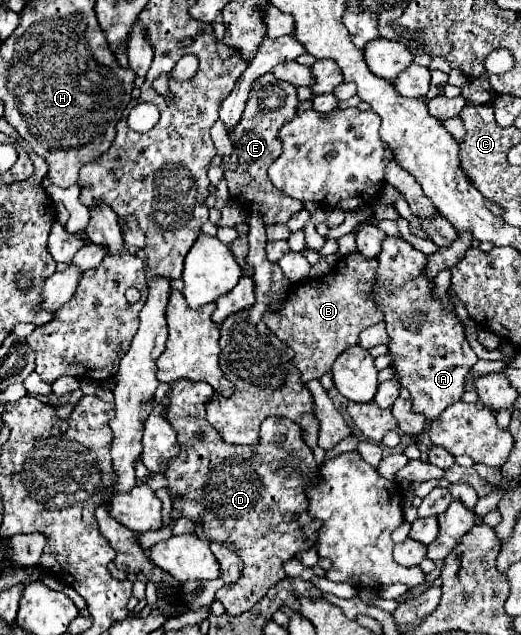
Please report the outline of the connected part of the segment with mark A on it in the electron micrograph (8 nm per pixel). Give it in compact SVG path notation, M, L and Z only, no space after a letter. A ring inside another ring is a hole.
M385 236L383 250L379 254L377 282L373 286L373 300L385 312L387 334L391 336L389 352L395 356L395 368L399 372L403 386L411 392L413 410L423 412L425 418L432 422L449 404L453 404L461 398L461 394L465 392L467 372L477 362L477 356L471 350L469 342L465 340L465 330L459 324L459 318L455 318L453 312L447 312L437 300L431 300L433 282L429 282L427 278L421 276L421 268L425 266L425 262L427 262L427 256L423 252L415 250L409 242L397 238L397 236ZM379 286L383 286L381 294L377 292Z

